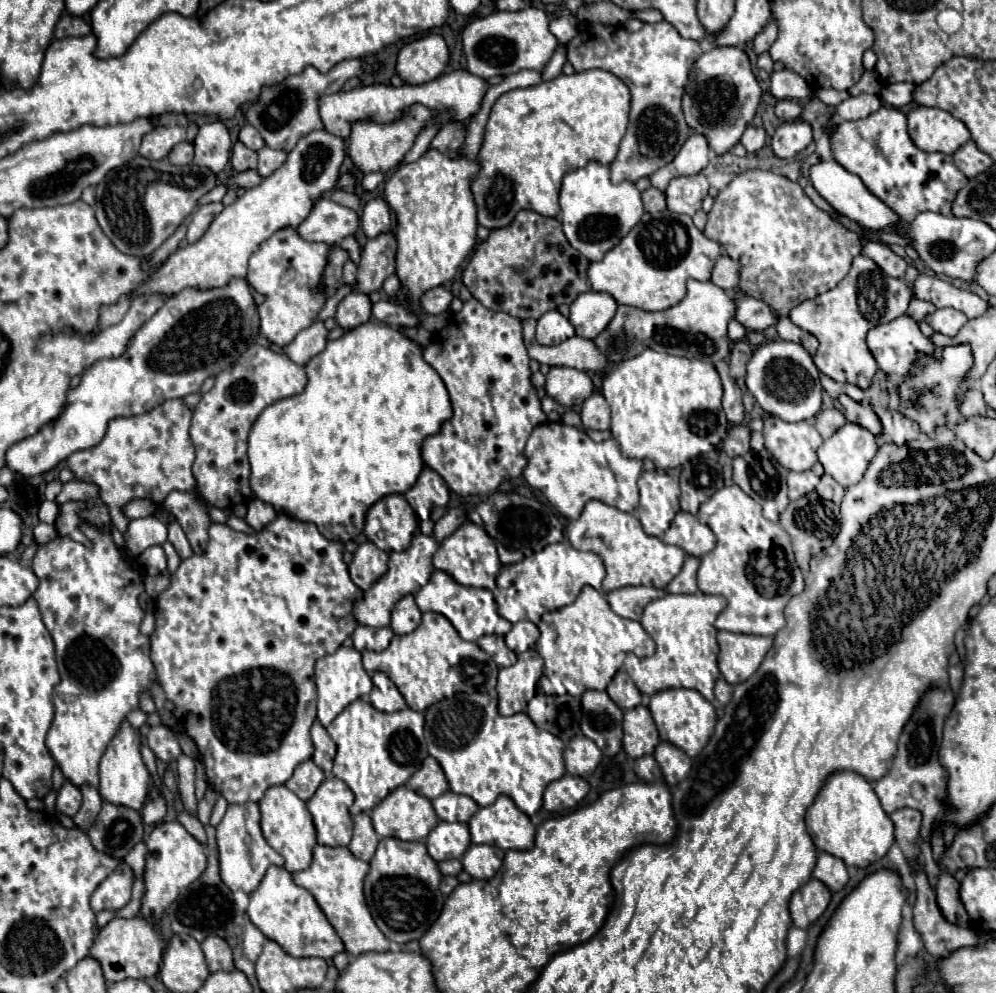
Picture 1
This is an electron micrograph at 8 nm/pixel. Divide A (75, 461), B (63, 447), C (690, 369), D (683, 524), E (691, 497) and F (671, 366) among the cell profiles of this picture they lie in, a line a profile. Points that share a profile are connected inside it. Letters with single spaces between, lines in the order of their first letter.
A
B
C F
D
E

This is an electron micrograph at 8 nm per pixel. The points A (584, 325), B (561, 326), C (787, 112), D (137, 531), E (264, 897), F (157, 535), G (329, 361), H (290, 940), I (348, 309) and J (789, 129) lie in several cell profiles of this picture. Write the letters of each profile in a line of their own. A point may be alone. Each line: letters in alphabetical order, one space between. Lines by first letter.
A
B
C
D F
E H
G
I
J

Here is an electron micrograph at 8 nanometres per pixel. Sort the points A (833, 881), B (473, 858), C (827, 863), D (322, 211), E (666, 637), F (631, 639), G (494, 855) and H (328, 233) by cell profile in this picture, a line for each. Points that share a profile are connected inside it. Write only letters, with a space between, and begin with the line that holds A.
A C
B G
D H
E
F

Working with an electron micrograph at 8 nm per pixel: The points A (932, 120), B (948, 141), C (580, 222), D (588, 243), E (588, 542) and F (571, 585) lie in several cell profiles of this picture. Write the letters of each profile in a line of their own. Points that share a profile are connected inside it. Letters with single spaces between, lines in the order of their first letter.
A B
C D
E
F

